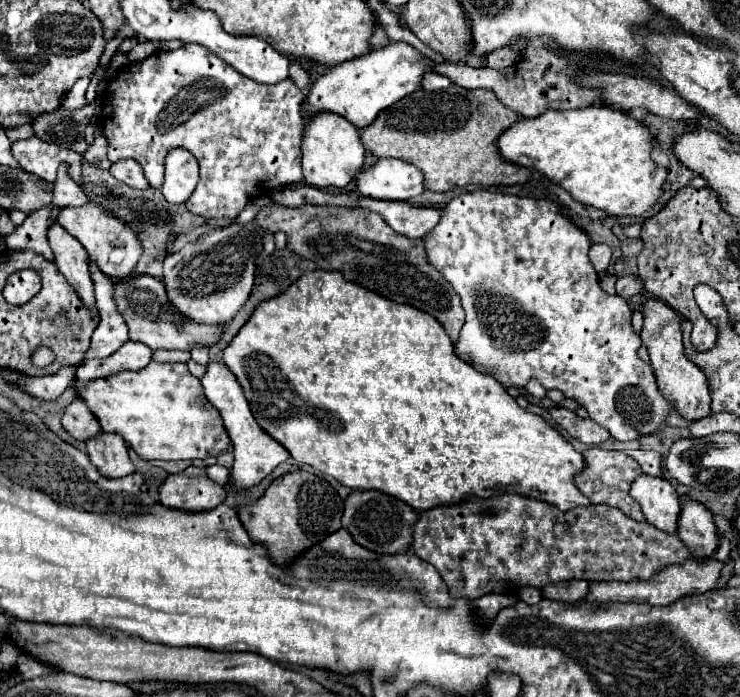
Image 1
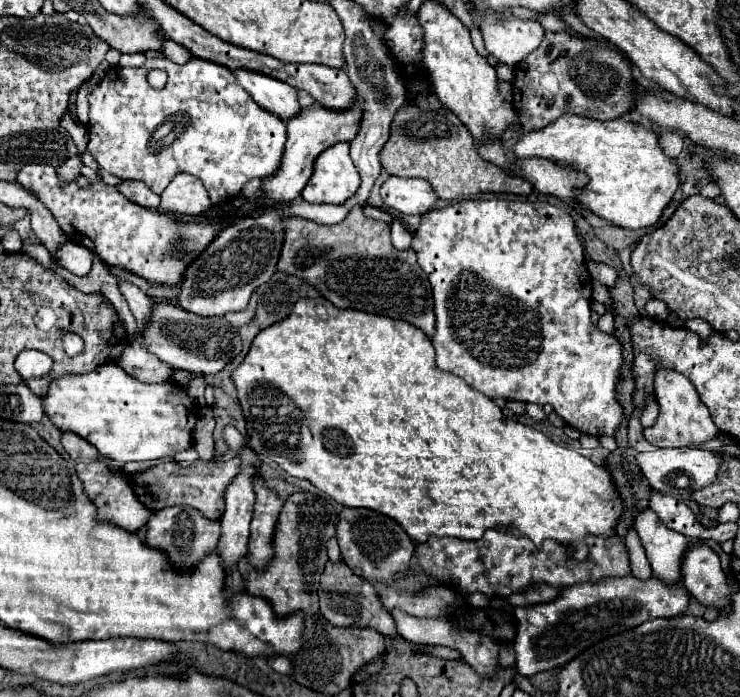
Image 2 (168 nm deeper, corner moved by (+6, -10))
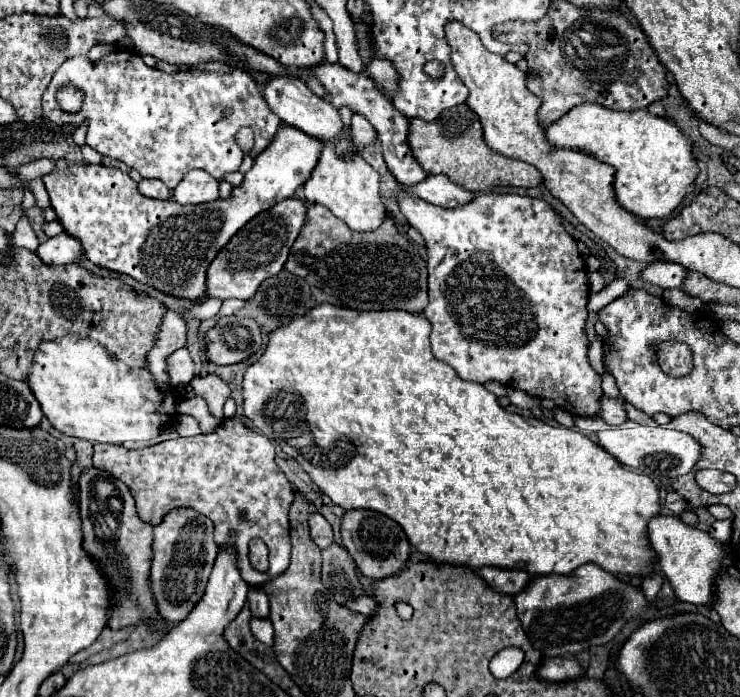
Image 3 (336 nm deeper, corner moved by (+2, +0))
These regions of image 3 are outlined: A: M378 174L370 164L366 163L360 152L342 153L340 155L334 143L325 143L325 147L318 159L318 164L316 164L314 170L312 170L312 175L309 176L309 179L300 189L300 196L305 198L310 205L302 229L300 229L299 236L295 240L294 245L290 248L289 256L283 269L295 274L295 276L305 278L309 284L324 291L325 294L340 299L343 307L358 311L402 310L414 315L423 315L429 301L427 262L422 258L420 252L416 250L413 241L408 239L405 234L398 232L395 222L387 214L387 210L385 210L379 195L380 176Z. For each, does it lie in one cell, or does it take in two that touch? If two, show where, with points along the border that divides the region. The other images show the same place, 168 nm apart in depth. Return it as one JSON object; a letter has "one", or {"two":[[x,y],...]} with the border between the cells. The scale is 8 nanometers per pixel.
{"A":{"two":[[310,204],[320,203],[356,231],[371,230],[377,227],[387,214]]}}

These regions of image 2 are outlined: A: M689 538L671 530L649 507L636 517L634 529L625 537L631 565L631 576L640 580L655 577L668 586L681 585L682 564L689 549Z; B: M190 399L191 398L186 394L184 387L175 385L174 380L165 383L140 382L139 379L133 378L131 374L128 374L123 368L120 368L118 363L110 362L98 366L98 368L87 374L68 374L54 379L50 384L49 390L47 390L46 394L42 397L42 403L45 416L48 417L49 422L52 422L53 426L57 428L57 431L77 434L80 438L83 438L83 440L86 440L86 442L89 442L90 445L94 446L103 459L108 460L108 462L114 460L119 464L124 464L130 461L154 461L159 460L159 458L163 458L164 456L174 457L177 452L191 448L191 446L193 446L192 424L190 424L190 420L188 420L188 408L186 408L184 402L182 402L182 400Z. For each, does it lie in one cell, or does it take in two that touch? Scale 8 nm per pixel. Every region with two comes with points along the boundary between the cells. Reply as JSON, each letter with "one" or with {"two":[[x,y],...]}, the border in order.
{"A":{"two":[[635,528],[644,552],[653,576]]},"B":"one"}

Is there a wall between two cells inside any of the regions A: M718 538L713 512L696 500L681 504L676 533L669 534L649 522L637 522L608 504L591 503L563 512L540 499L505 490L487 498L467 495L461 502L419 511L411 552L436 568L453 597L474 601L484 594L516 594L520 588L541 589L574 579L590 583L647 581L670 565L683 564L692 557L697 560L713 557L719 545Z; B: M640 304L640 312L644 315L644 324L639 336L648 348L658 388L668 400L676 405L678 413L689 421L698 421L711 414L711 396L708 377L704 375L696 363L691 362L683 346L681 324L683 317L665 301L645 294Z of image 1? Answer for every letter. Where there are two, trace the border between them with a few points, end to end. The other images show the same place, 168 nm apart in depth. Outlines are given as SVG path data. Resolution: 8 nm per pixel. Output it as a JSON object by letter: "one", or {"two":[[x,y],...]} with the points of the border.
{"A":{"two":[[676,532],[677,536],[692,551],[693,556]]},"B":"one"}

